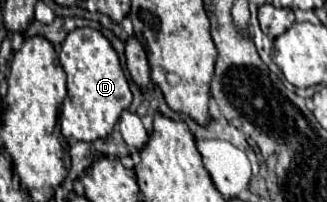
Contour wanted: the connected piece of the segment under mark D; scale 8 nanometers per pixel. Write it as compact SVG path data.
M79 27L71 31L63 41L59 59L67 73L67 99L63 101L59 117L61 133L65 135L65 139L77 139L87 143L95 139L105 139L133 99L117 51L101 31L91 27Z

